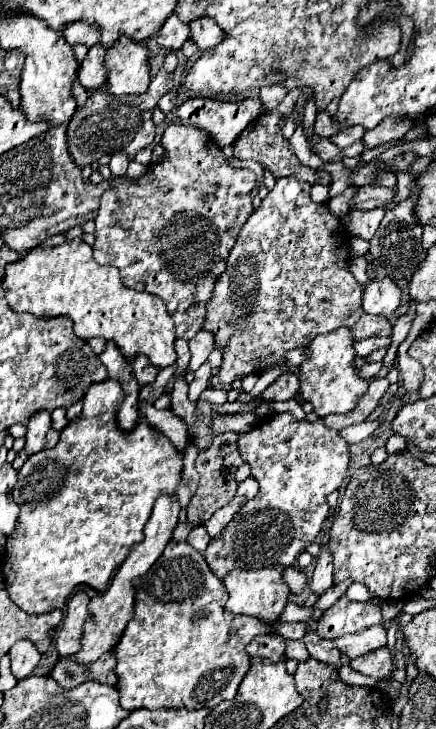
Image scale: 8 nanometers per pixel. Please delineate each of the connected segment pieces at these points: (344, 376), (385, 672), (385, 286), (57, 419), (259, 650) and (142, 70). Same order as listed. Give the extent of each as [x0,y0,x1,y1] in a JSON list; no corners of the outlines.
[[300,328,368,416],[350,648,392,678],[362,278,402,318],[52,408,69,432],[246,634,286,662],[106,36,150,96]]

